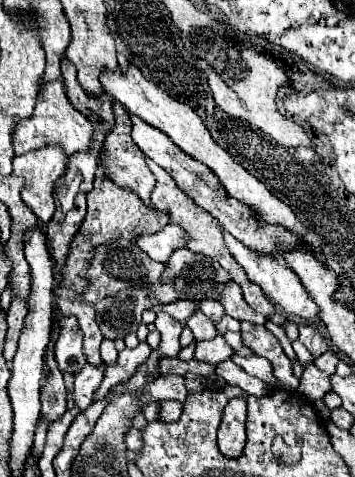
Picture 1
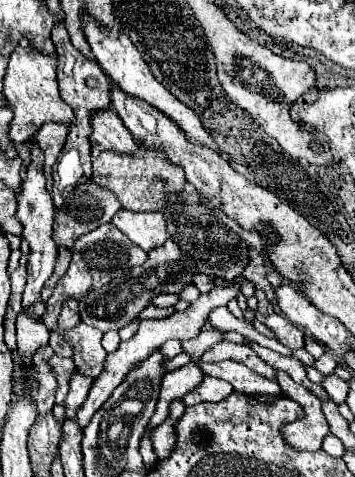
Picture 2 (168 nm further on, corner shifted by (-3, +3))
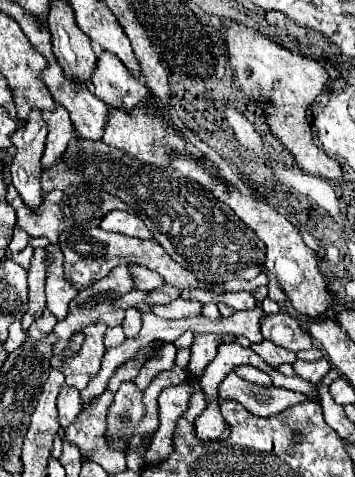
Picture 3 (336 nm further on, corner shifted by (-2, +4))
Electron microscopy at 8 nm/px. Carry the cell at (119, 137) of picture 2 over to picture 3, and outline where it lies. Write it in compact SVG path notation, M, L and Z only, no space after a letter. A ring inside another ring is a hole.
M52 63L40 71L40 79L50 89L56 103L70 111L76 131L92 141L102 139L104 123L108 119L108 105L100 101L84 83L68 77L58 63Z

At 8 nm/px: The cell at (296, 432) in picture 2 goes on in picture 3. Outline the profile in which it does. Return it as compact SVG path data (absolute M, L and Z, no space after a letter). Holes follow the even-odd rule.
M262 341L262 343L252 343L250 345L260 357L264 357L264 361L268 363L268 365L272 365L272 367L278 367L278 365L282 365L282 363L296 363L296 353L292 353L292 351L287 349L282 349L282 347L278 347L278 345L272 345L270 341Z

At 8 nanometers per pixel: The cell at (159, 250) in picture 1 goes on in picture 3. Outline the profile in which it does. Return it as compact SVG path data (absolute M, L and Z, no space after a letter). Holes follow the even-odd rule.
M112 211L108 213L100 227L104 231L116 231L128 237L138 237L138 239L152 239L152 233L148 231L148 227L144 225L144 221L134 215L134 213L126 213L126 211Z

